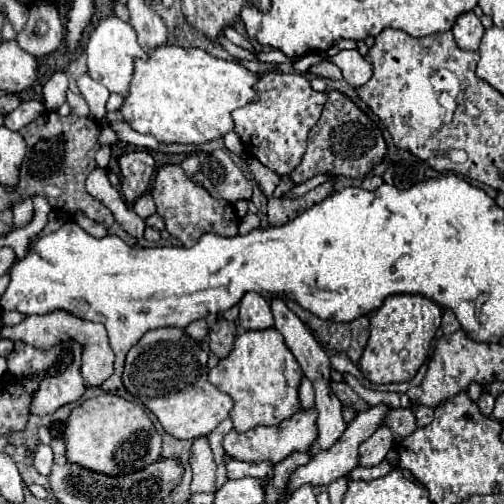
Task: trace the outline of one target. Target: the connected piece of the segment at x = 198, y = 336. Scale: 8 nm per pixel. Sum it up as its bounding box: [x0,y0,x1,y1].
[186,319,208,341]

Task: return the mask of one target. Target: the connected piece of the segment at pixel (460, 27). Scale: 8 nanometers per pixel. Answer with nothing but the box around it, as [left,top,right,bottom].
[452,11,484,51]

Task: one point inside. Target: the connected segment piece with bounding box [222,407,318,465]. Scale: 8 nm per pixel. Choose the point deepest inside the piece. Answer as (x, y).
(274, 444)

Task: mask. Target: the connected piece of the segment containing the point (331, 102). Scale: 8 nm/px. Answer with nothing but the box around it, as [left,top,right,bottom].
[290,91,386,183]

